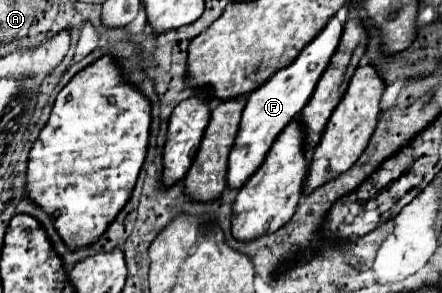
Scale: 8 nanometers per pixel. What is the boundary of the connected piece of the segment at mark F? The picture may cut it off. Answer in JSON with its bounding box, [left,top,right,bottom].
[227,18,343,190]

